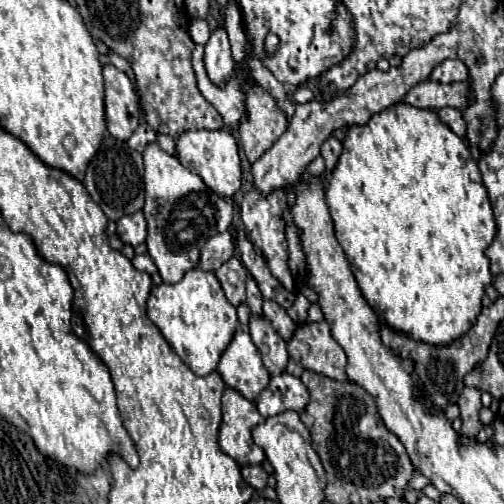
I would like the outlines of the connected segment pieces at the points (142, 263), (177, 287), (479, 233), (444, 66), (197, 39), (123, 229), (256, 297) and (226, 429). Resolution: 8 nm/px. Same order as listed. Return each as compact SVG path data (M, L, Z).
M144 253L144 255L136 255L134 259L132 259L132 265L138 269L138 271L144 271L144 273L150 273L150 275L154 275L158 269L156 269L156 265L152 263L152 259L150 259L150 255L148 253Z
M192 269L178 283L162 283L152 289L148 299L148 317L160 329L178 357L196 373L208 375L216 371L222 353L238 329L236 307L228 303L216 275L212 271Z
M404 101L394 103L392 107L372 115L372 119L366 125L348 127L348 133L346 133L342 145L344 145L342 155L338 159L336 169L332 171L332 179L326 189L326 203L330 209L332 221L334 221L336 241L340 243L340 247L346 253L346 259L350 261L354 279L356 279L364 299L380 317L384 317L388 327L392 327L400 333L406 333L414 341L424 341L424 343L432 343L432 345L452 343L454 339L462 337L476 323L476 317L482 309L484 289L486 289L486 285L492 283L492 273L490 273L488 257L484 251L488 249L488 245L492 243L492 239L496 235L496 223L494 223L492 207L488 201L486 187L482 183L478 163L472 159L472 153L466 147L466 143L458 135L454 135L446 123L440 121L436 111L418 109L418 107L412 107Z
M448 59L444 63L440 63L432 73L430 73L432 81L438 83L452 83L452 81L466 81L468 79L468 67L464 63L460 63L460 59Z
M194 19L188 31L196 44L205 45L210 37L210 28L204 19Z
M136 211L136 213L126 215L124 219L120 219L116 233L120 235L120 239L126 245L138 247L140 243L144 243L144 239L146 239L146 219L144 219L144 213Z
M248 275L248 281L246 281L246 301L254 315L262 315L262 295L260 295L260 289L258 289L256 281L252 279L252 275Z
M226 389L222 397L222 425L218 431L220 449L240 465L256 465L264 461L264 451L252 441L252 427L264 423L256 405L234 389Z

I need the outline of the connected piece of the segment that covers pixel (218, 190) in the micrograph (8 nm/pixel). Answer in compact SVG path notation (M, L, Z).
M194 129L194 131L186 131L184 135L178 137L176 141L176 151L178 151L178 159L180 163L202 177L202 181L220 197L232 197L238 189L240 189L240 181L242 181L242 167L240 167L240 155L238 155L238 145L236 139L232 137L232 133L224 131L224 129L216 129L216 131L208 131L208 129Z

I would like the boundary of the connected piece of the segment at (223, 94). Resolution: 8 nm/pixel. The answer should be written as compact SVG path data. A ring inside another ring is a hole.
M196 45L192 53L192 65L198 77L198 87L202 95L218 109L226 127L238 127L246 119L246 95L240 89L238 71L232 73L232 79L228 79L224 87L216 87L216 83L208 79L202 59L204 59L204 47Z

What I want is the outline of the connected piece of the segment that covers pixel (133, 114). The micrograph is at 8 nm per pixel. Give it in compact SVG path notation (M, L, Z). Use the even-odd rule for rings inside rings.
M114 65L102 70L106 89L106 123L112 137L126 141L140 123L140 107L132 81Z

